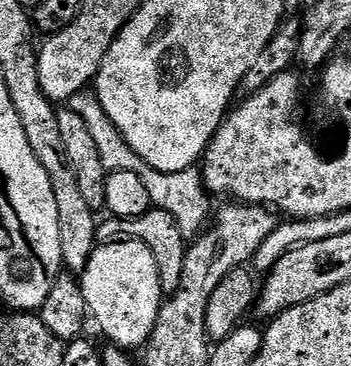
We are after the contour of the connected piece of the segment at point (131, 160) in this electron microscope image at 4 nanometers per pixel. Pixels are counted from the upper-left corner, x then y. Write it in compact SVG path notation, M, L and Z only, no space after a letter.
M84 90L74 94L67 101L67 106L72 112L79 114L79 118L83 118L83 122L87 122L87 130L91 130L91 135L95 137L95 146L99 150L99 158L103 158L106 173L139 174L139 178L143 178L143 182L151 194L153 207L171 214L171 218L175 218L181 232L197 234L210 223L209 200L211 201L211 196L205 190L205 179L201 177L200 167L194 166L178 172L160 172L147 166L147 162L143 162L143 158L139 158L139 154L135 154L135 150L131 150L131 146L127 146L123 134L119 134L119 130L113 125L112 115L92 91Z

